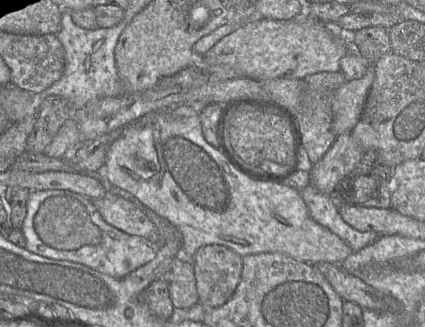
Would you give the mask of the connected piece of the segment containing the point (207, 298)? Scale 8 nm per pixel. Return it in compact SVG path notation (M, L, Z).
M210 244L196 252L192 264L204 310L225 304L239 284L243 257L228 247Z

